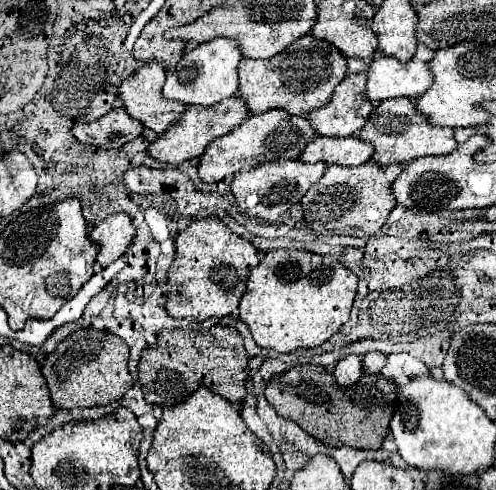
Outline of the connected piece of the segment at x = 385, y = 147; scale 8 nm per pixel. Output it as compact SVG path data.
M406 97L380 101L374 113L368 117L366 125L362 127L360 139L374 143L376 149L372 159L380 163L380 167L388 167L390 163L408 163L426 155L446 155L458 145L452 127L434 127L432 123L426 123L426 117L414 111L414 101Z

